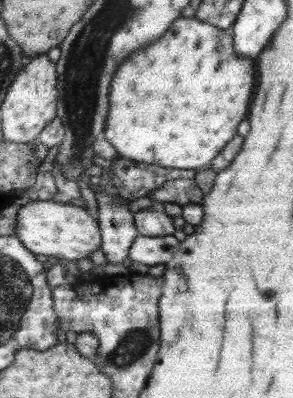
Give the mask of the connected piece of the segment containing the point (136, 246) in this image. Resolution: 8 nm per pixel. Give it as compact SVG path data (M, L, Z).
M172 236L134 238L129 251L130 261L146 264L148 267L170 261L178 251L179 241Z

